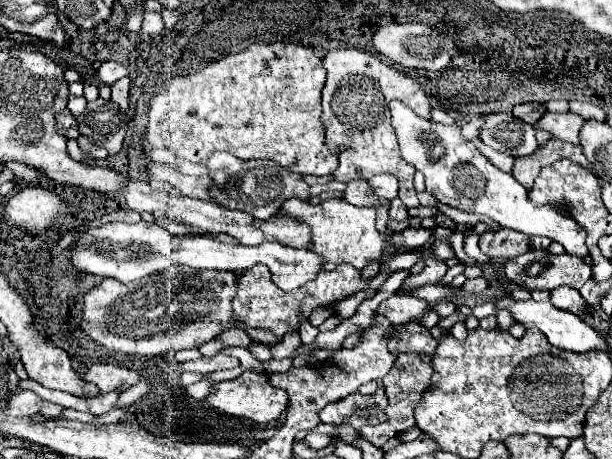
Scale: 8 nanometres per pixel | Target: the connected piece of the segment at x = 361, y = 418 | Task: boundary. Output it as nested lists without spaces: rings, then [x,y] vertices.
[[[379,384],[375,394],[361,394],[351,392],[349,396],[327,404],[319,416],[321,422],[327,424],[351,424],[355,430],[363,426],[375,426],[379,422],[385,422],[385,408],[387,408],[387,396],[383,392],[383,384]]]

